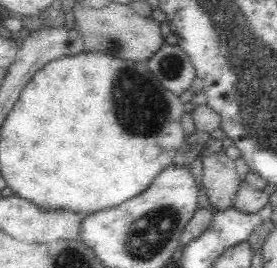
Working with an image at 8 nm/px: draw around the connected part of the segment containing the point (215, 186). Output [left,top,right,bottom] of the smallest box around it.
[202,151,244,211]

